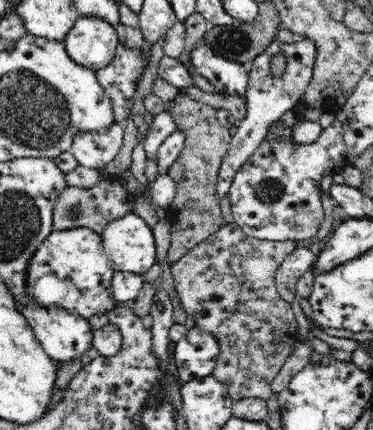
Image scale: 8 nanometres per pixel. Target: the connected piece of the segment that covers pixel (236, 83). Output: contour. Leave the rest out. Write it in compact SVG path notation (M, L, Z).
M206 44L191 51L190 56L196 72L214 86L216 93L245 95L251 71L250 62L241 64L224 59Z

